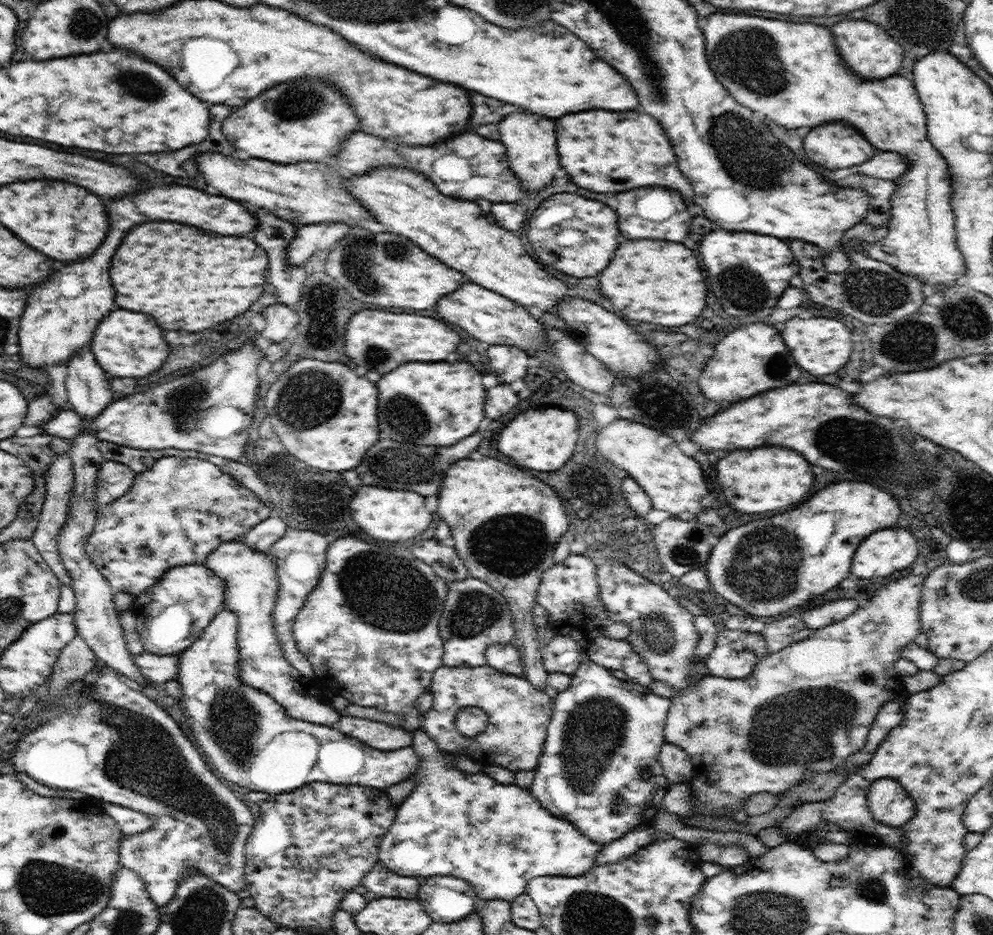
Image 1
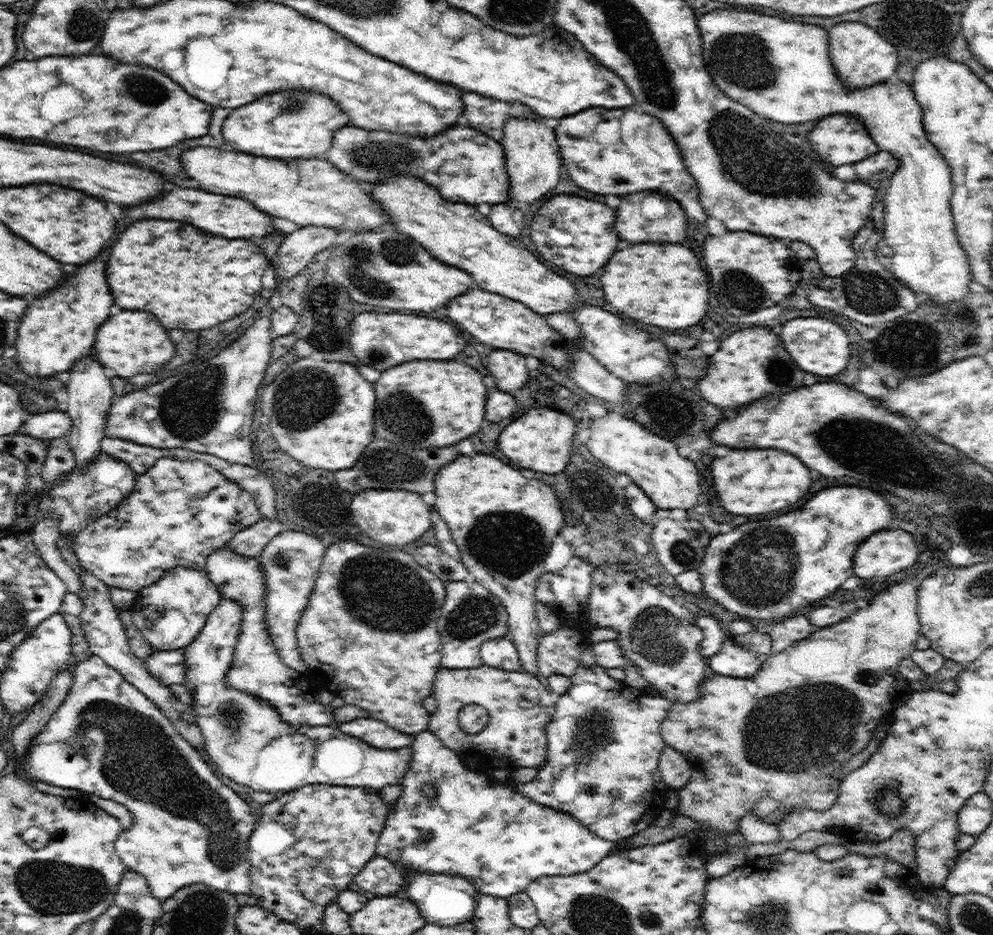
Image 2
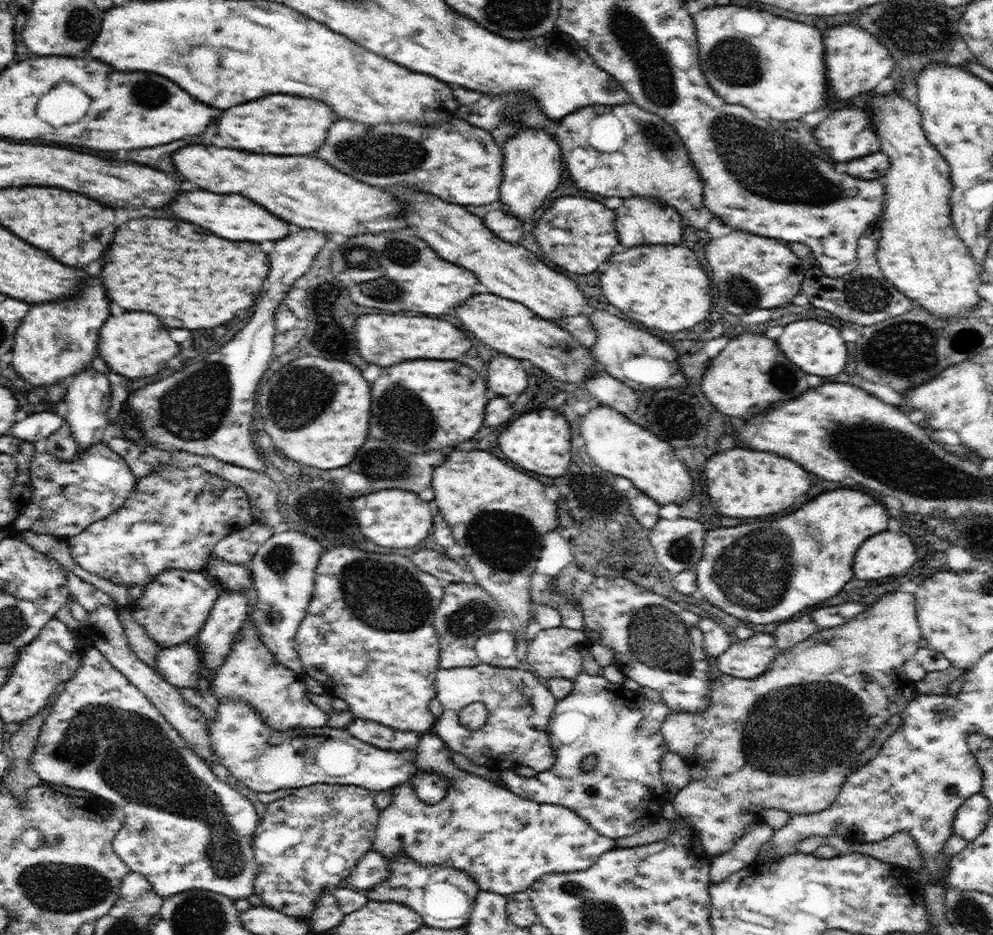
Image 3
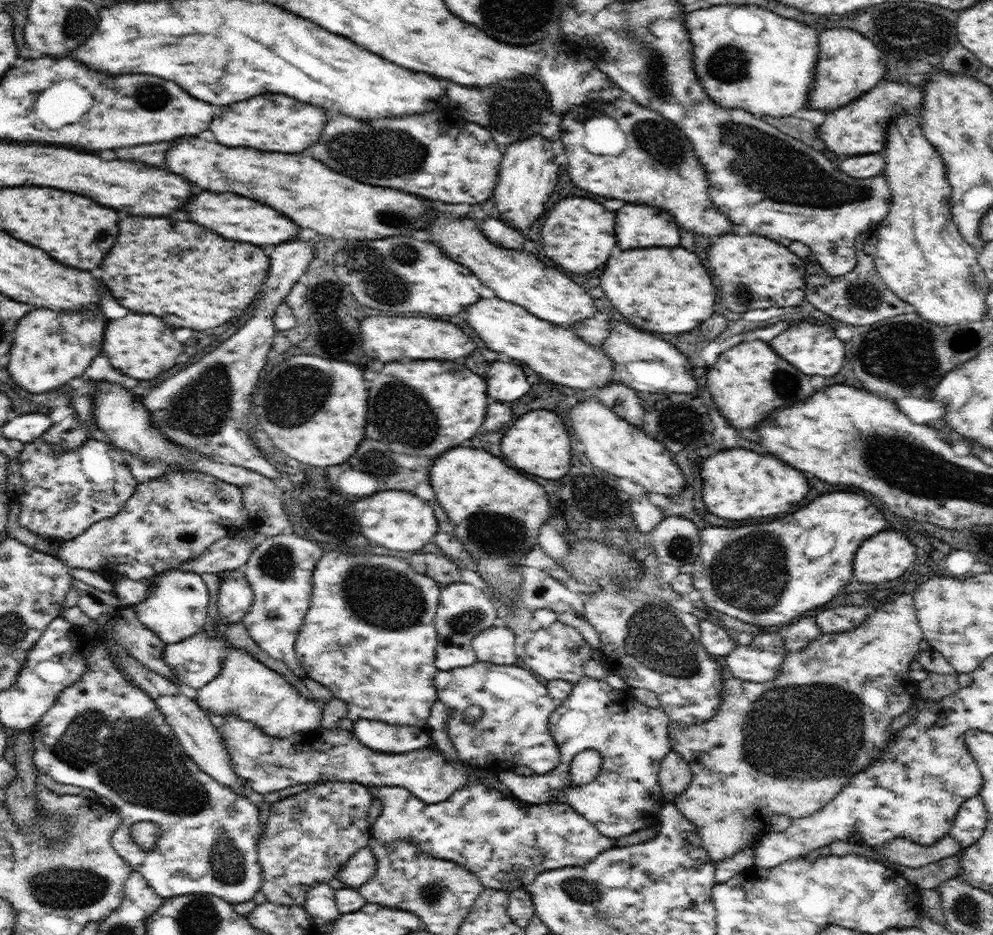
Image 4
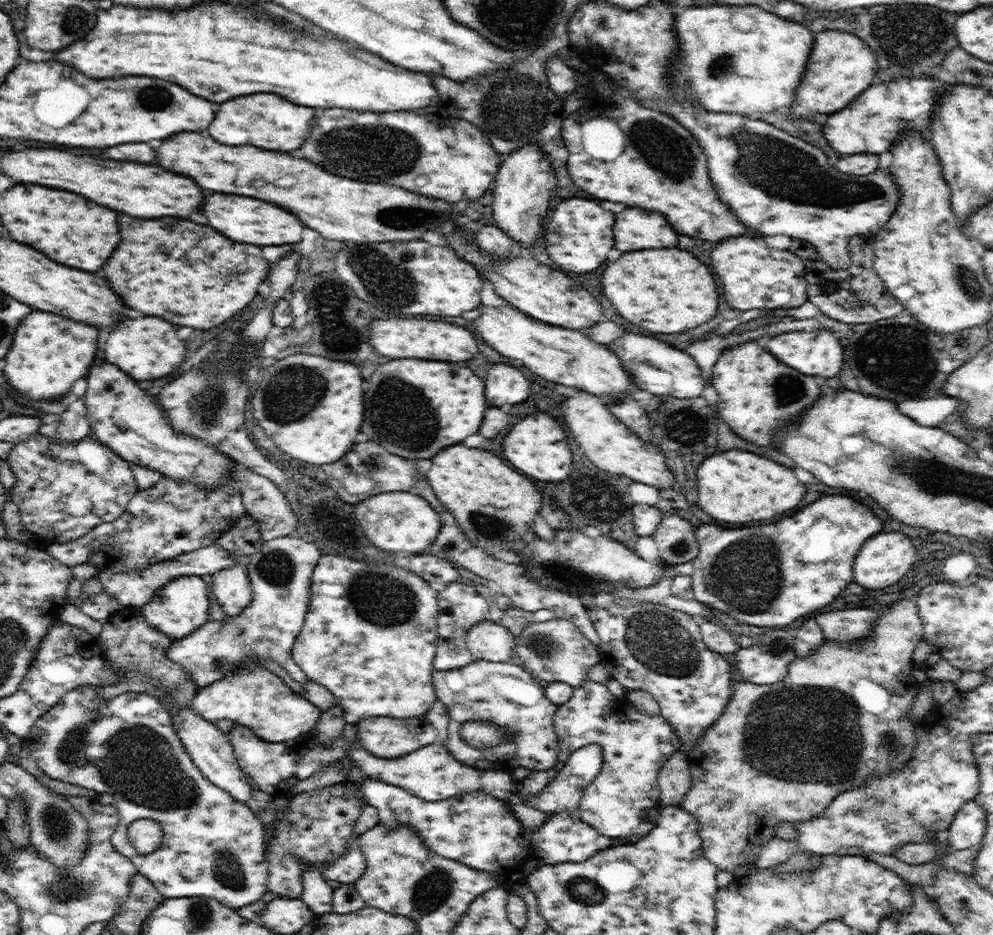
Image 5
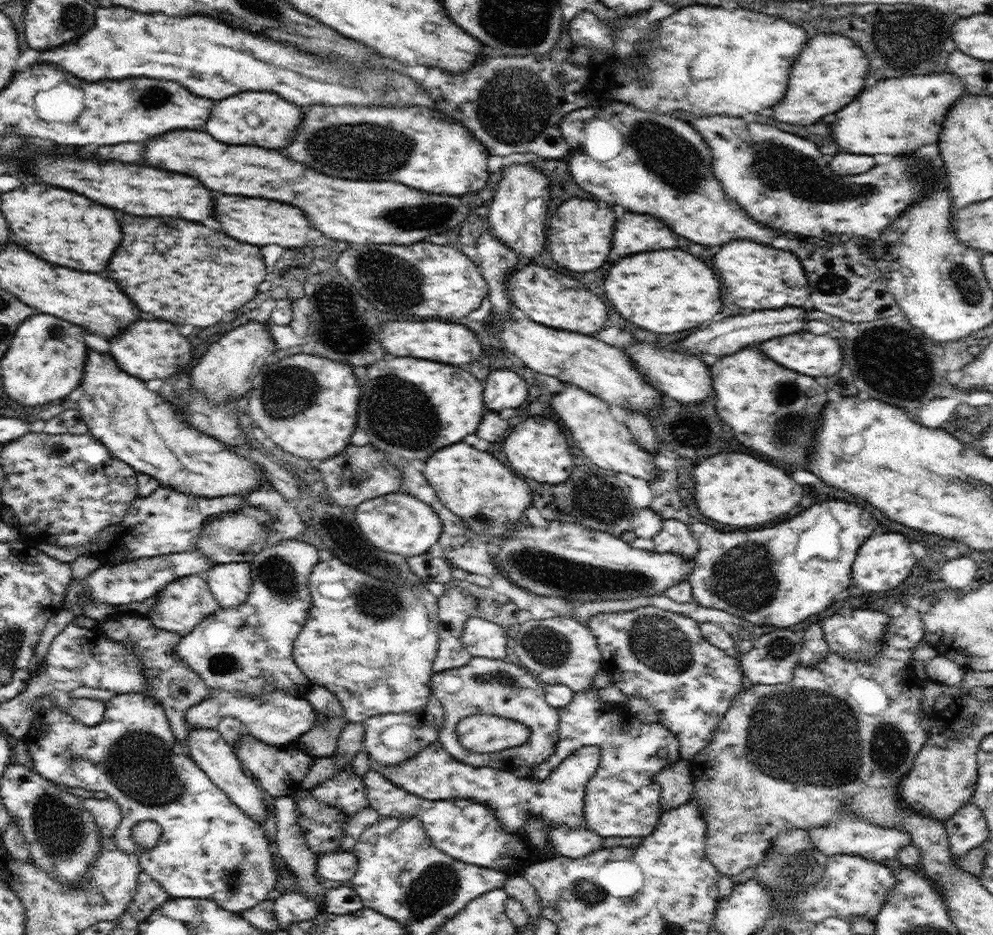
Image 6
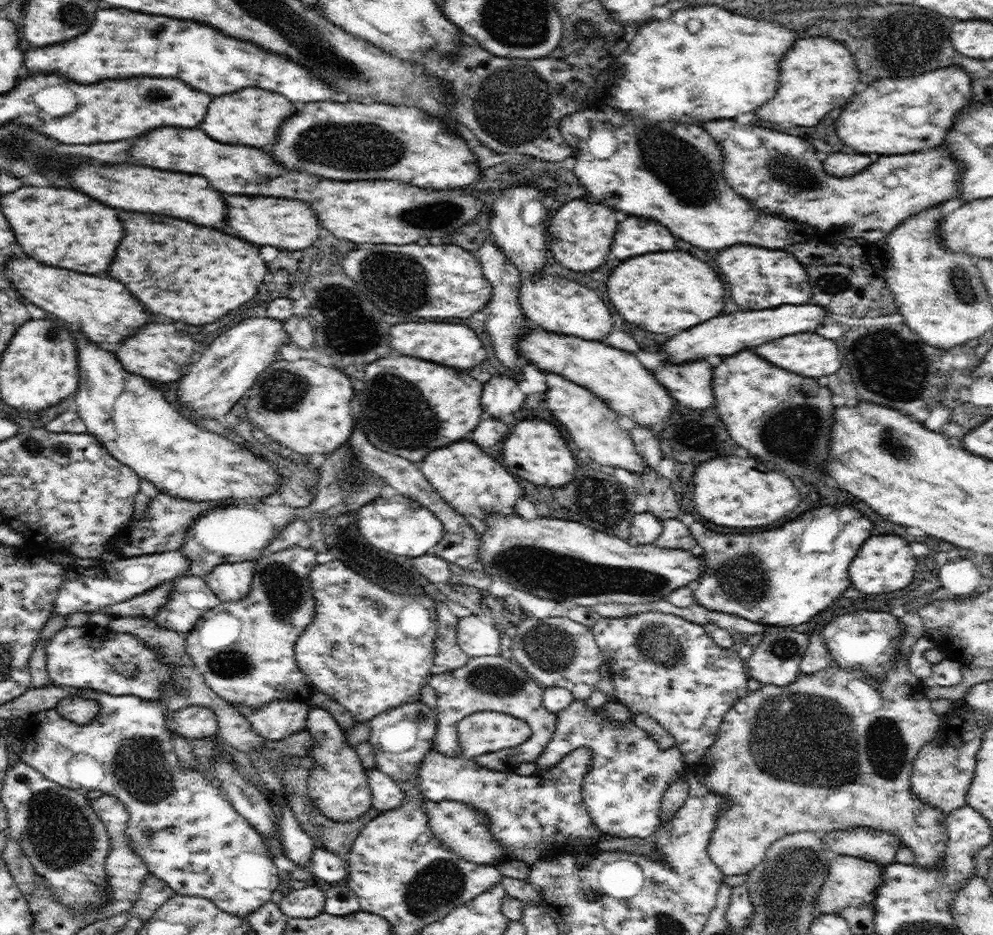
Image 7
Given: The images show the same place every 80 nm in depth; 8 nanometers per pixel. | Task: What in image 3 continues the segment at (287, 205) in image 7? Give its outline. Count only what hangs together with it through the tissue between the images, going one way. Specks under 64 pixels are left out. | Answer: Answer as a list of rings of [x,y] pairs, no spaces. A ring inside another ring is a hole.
[[[192,190],[192,192],[182,192],[180,196],[174,198],[174,204],[168,208],[170,214],[184,218],[192,224],[204,226],[216,236],[222,236],[226,240],[250,240],[250,242],[264,242],[264,240],[280,240],[288,234],[286,222],[278,220],[274,214],[266,212],[266,208],[258,206],[256,202],[238,196],[238,194],[214,194],[214,192],[204,192],[204,190]]]

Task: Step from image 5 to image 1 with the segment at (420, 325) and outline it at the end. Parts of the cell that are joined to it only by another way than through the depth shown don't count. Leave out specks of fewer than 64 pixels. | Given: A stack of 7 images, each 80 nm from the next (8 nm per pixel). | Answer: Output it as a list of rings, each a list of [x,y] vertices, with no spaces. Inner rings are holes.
[[[360,310],[348,322],[345,342],[346,354],[356,362],[356,366],[364,366],[366,370],[386,374],[392,372],[398,364],[406,364],[410,360],[444,360],[450,352],[458,348],[462,340],[452,328],[434,318],[418,314],[396,314],[384,310]]]

